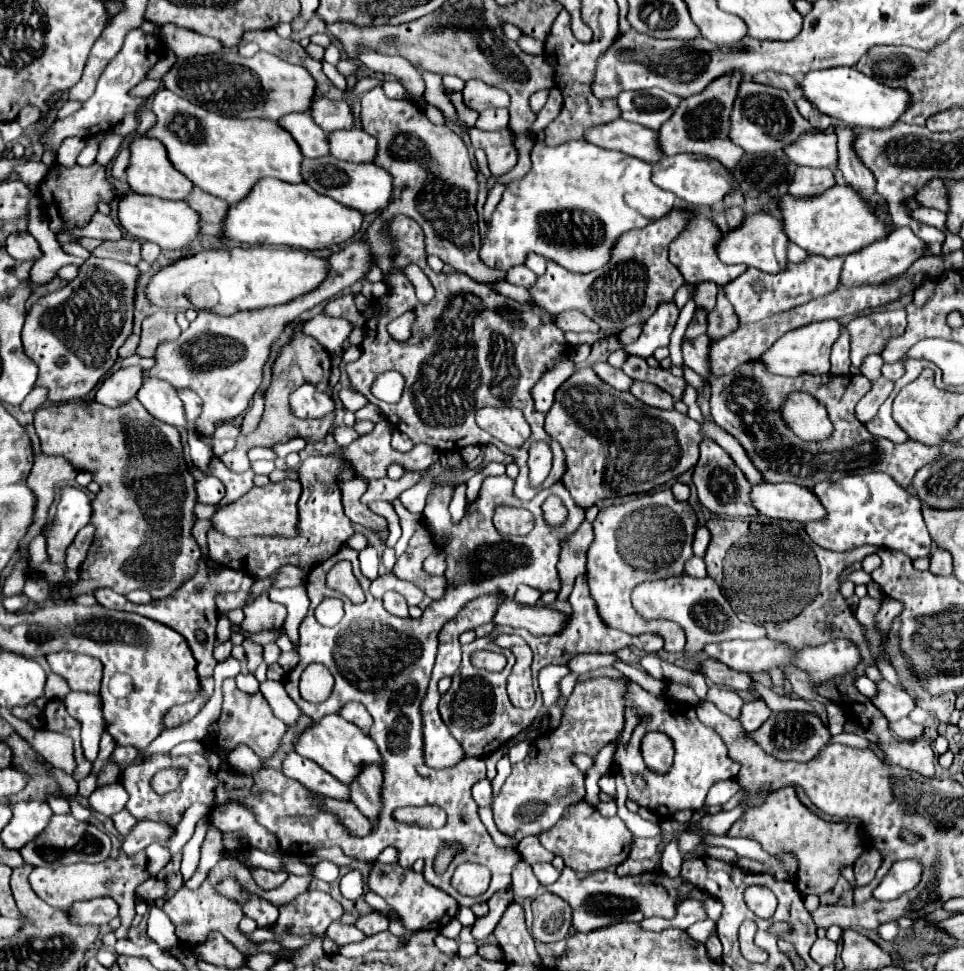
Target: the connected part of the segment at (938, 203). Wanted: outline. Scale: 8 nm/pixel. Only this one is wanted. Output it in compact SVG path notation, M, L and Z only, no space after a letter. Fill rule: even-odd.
M930 179L916 191L916 203L920 207L932 207L942 213L948 211L948 203L944 201L944 183L940 179Z

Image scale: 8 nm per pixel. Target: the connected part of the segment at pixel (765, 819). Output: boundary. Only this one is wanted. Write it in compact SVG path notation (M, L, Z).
M780 789L780 793L772 793L772 797L768 797L768 801L764 805L760 805L760 809L748 809L728 831L730 837L746 837L746 839L754 839L762 845L764 851L772 853L772 855L780 855L780 853L792 853L796 857L798 863L798 871L796 871L796 889L802 897L806 895L822 895L826 891L830 891L838 877L840 871L844 867L852 867L854 861L858 859L864 850L864 846L858 835L856 835L856 825L852 823L830 823L830 821L822 821L820 817L812 815L796 797L794 789Z

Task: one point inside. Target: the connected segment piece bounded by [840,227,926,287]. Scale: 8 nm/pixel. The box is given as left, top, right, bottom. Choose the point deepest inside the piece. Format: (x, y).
(886, 258)

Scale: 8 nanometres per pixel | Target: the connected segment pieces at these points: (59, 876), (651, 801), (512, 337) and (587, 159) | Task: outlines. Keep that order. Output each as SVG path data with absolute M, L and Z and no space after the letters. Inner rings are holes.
M140 851L136 855L126 855L120 853L118 859L106 859L102 863L76 863L68 867L34 867L32 871L32 883L34 883L34 893L46 901L50 907L68 911L76 901L90 901L94 897L112 897L120 905L120 917L122 917L122 927L116 931L116 939L128 939L128 925L132 921L134 913L134 893L140 883L148 879L146 873L146 855Z
M628 681L628 695L626 695L626 721L624 731L616 739L618 749L614 753L612 763L620 767L620 773L624 775L628 797L636 801L640 807L648 807L652 811L658 811L658 815L670 819L680 809L692 809L698 811L704 805L708 789L720 781L720 779L734 779L740 771L740 763L732 761L728 757L728 747L724 745L722 737L716 733L714 727L708 727L700 723L696 717L696 709L688 703L672 701L664 693L654 695L646 689L642 689L636 683ZM648 731L664 731L676 747L674 765L668 773L660 775L650 771L644 761L640 759L640 741ZM632 773L642 773L646 779L646 789L638 791L632 783Z
M396 215L392 221L388 221L386 227L394 247L394 267L384 273L382 279L388 287L388 293L380 299L374 299L380 303L380 311L364 325L360 359L344 365L350 387L362 393L370 403L376 403L394 429L406 433L414 443L426 443L438 451L460 451L468 445L490 443L486 433L474 421L474 415L480 407L514 405L522 409L528 425L532 427L532 437L524 445L514 447L514 451L508 449L508 453L512 453L516 457L516 465L520 465L514 497L520 501L530 501L538 489L528 485L528 447L536 439L548 441L548 433L544 431L544 415L536 411L530 391L540 379L542 371L568 351L564 333L552 323L548 313L534 305L522 305L500 293L494 293L464 273L434 273L426 263L424 233L410 217ZM408 263L418 265L432 281L436 297L430 303L418 301L414 285L400 273L400 267ZM448 305L466 307L462 307L458 313L452 313L448 311ZM470 305L482 305L482 309L472 311ZM406 311L414 311L418 319L434 321L416 321L412 337L406 343L398 343L386 333L386 325ZM390 369L402 373L406 379L404 395L394 405L382 403L370 393L370 385L376 375Z
M584 139L566 141L556 147L536 141L530 159L530 173L506 185L506 191L492 213L492 221L480 249L480 259L488 267L508 271L510 267L524 265L526 257L536 253L574 273L602 269L624 233L642 229L652 221L666 217L676 203L672 193L650 181L650 163L620 151L596 147ZM582 209L596 213L596 217L604 221L604 227ZM598 241L600 245L596 245Z

